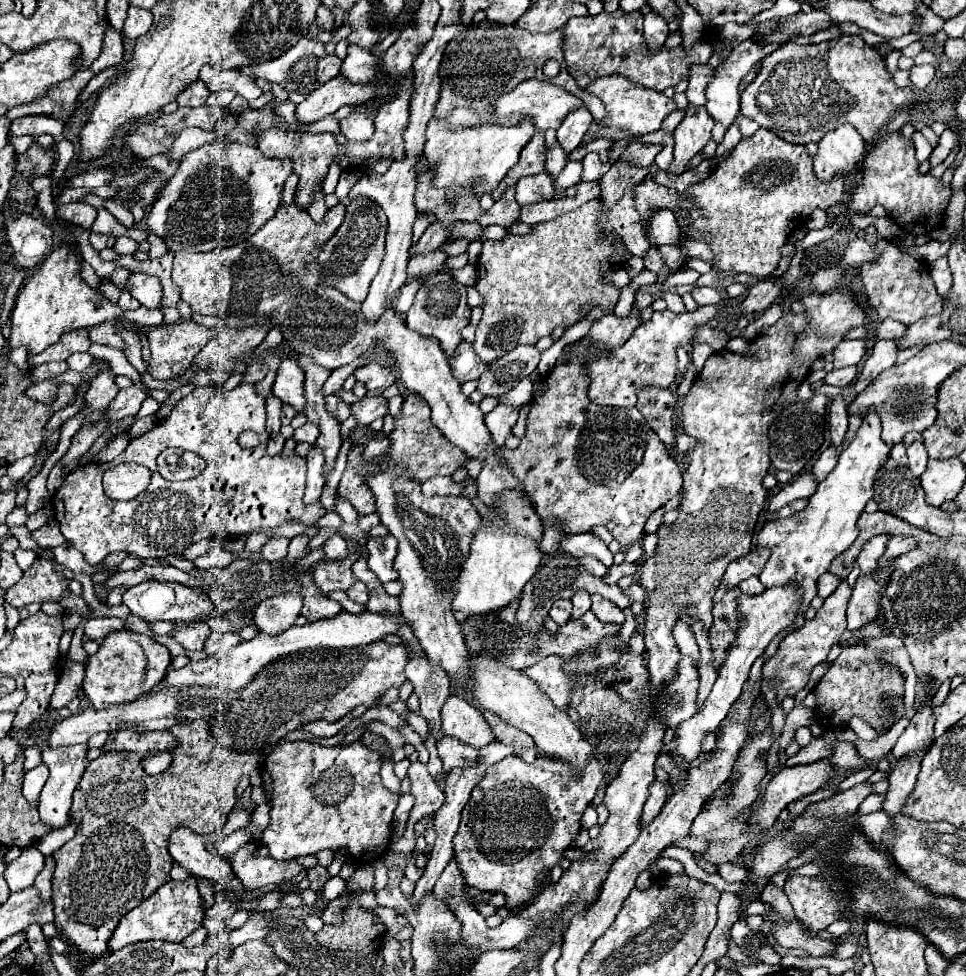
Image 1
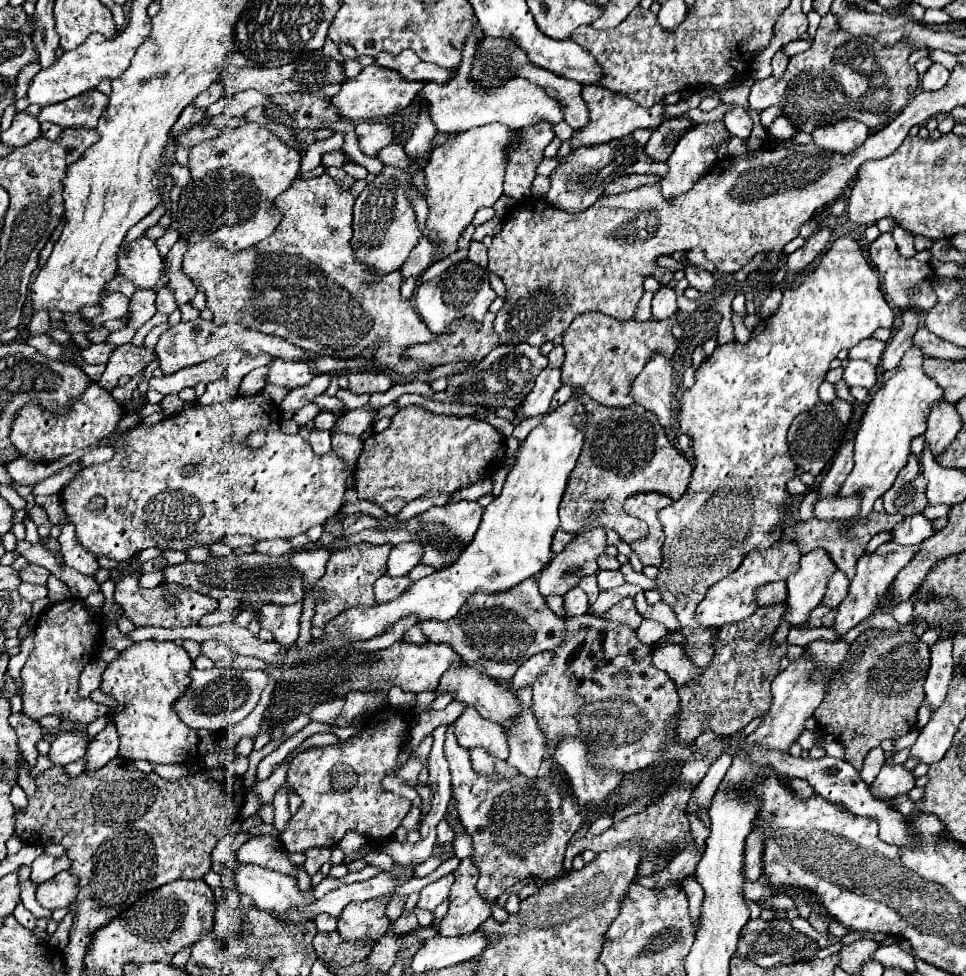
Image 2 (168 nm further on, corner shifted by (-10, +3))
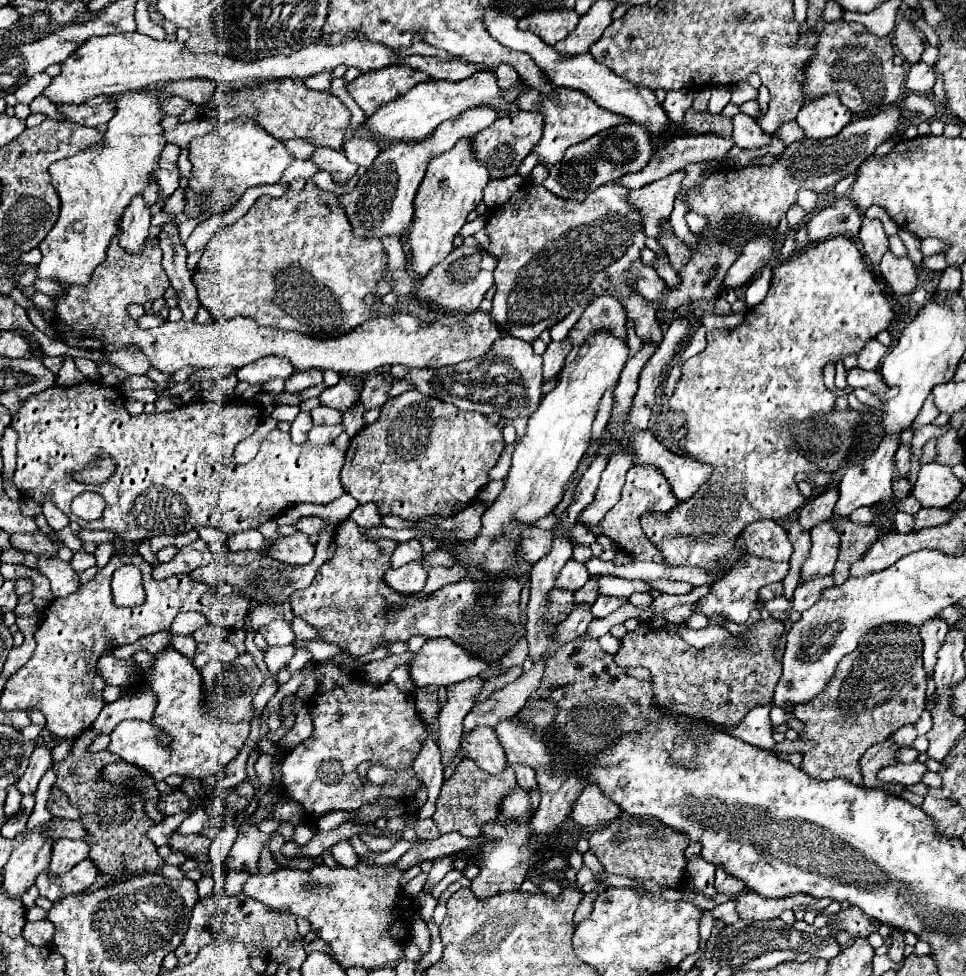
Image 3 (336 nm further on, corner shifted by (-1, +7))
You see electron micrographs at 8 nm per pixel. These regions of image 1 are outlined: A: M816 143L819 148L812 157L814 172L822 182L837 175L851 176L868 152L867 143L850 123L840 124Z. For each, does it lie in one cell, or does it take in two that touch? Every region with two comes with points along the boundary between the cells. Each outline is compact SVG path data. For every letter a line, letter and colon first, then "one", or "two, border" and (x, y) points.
A: one

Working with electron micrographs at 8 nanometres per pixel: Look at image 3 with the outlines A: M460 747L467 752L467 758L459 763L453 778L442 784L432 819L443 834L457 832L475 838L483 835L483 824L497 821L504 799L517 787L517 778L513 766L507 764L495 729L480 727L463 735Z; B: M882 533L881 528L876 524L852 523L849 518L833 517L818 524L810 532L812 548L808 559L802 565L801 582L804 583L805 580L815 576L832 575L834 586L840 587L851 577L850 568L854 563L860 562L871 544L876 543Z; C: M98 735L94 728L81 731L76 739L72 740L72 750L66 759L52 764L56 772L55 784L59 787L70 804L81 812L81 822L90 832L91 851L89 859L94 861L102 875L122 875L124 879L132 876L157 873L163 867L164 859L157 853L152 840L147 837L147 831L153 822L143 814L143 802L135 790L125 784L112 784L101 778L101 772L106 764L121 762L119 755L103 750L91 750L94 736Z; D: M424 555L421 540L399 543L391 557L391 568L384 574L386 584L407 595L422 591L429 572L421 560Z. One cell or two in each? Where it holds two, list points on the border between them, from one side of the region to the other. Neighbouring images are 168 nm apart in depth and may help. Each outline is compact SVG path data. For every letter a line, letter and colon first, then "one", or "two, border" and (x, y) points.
A: two, border (467, 758), (475, 762), (486, 773), (494, 775), (500, 774), (508, 765)
B: two, border (828, 520), (834, 524), (839, 537), (838, 554), (831, 574)
C: one
D: two, border (420, 560), (416, 559), (397, 568), (391, 568)

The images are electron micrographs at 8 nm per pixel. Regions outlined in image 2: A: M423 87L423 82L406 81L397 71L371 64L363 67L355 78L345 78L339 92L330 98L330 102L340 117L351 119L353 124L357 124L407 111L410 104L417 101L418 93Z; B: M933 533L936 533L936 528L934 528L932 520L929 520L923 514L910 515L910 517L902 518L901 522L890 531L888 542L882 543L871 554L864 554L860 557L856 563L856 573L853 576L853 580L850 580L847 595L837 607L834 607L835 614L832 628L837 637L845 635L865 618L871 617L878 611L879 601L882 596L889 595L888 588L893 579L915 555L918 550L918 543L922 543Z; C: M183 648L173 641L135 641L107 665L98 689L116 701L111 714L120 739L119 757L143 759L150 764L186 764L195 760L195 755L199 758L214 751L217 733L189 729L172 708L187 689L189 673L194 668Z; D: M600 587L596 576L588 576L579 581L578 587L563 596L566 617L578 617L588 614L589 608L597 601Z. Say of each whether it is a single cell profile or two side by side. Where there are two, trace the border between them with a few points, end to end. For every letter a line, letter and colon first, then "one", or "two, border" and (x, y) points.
A: one
B: two, border (888, 542), (892, 541), (900, 545), (917, 545)
C: one
D: two, border (578, 585), (586, 595), (588, 608)

